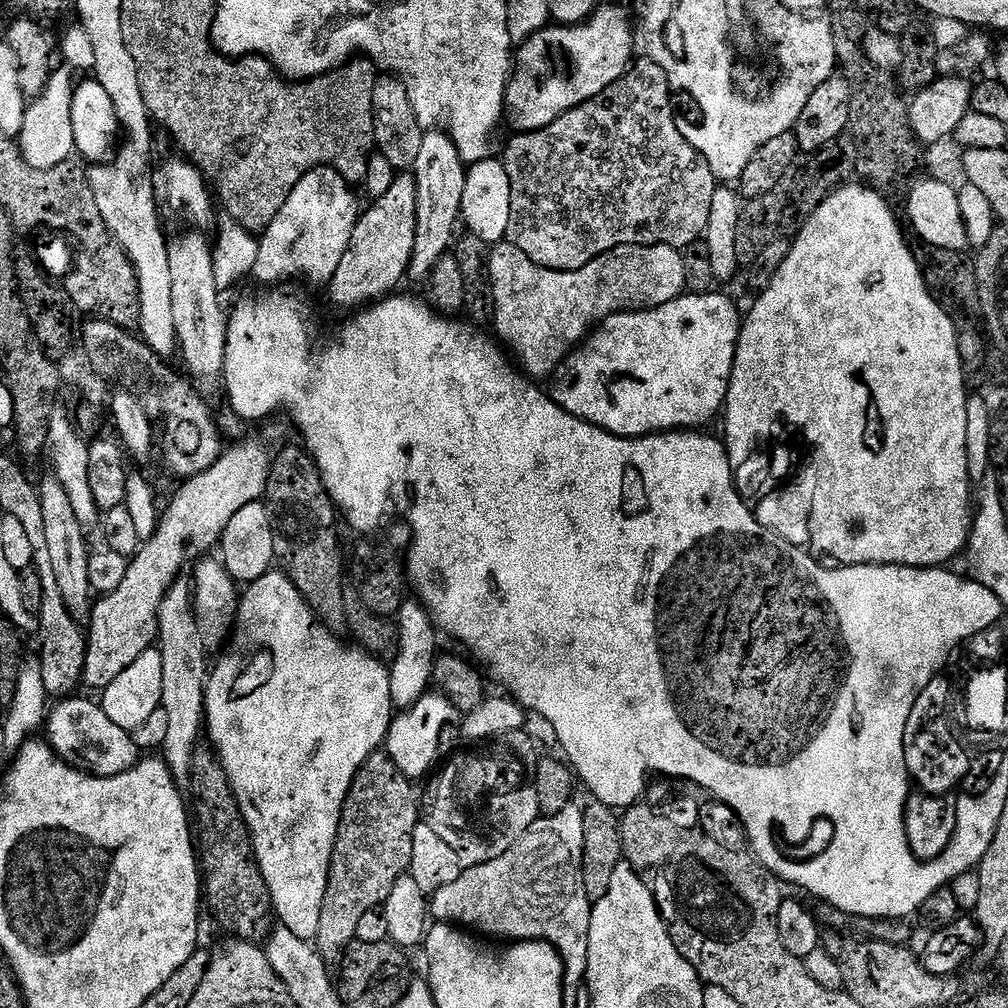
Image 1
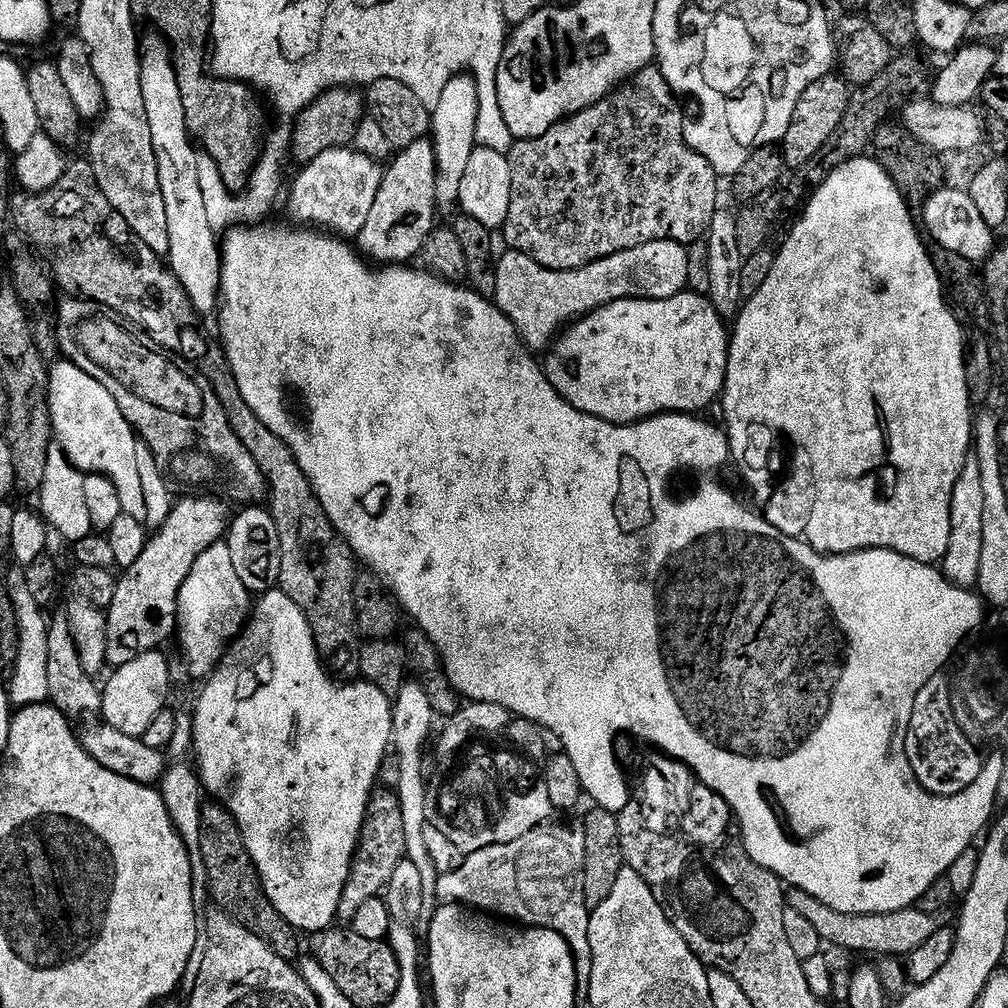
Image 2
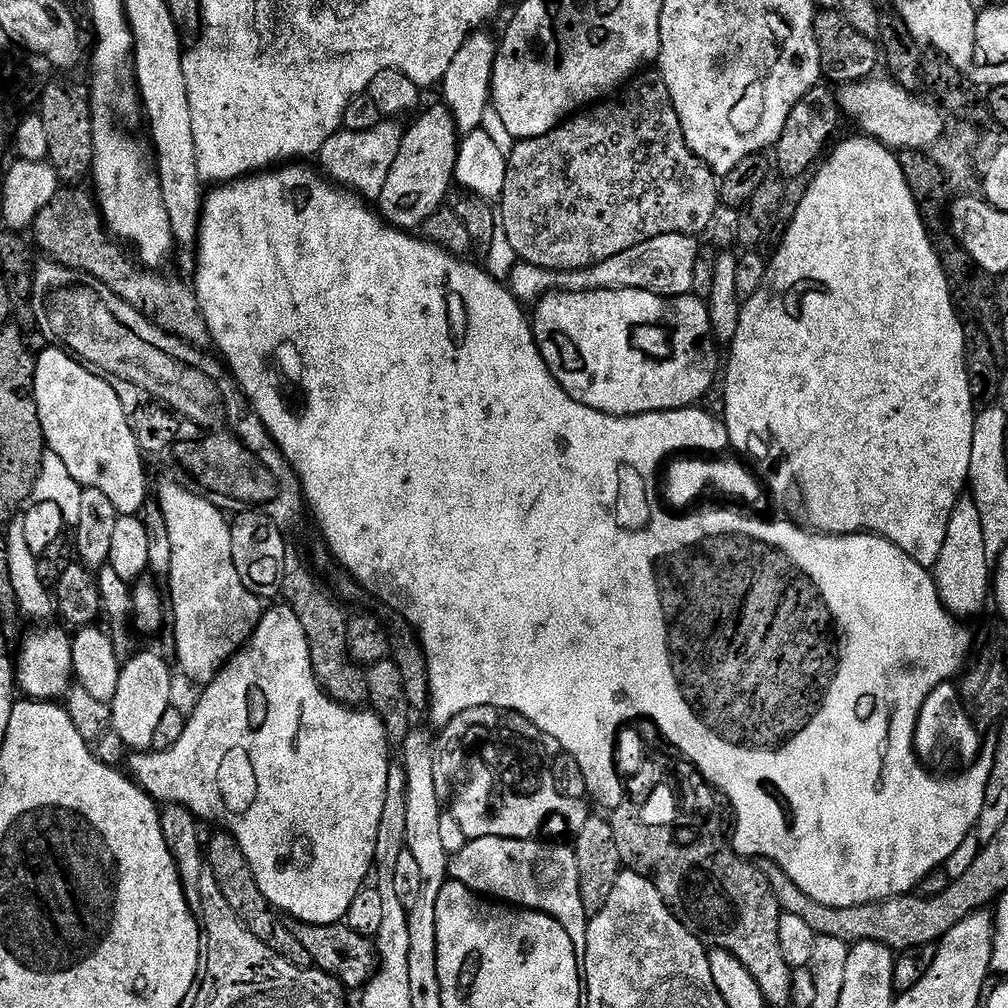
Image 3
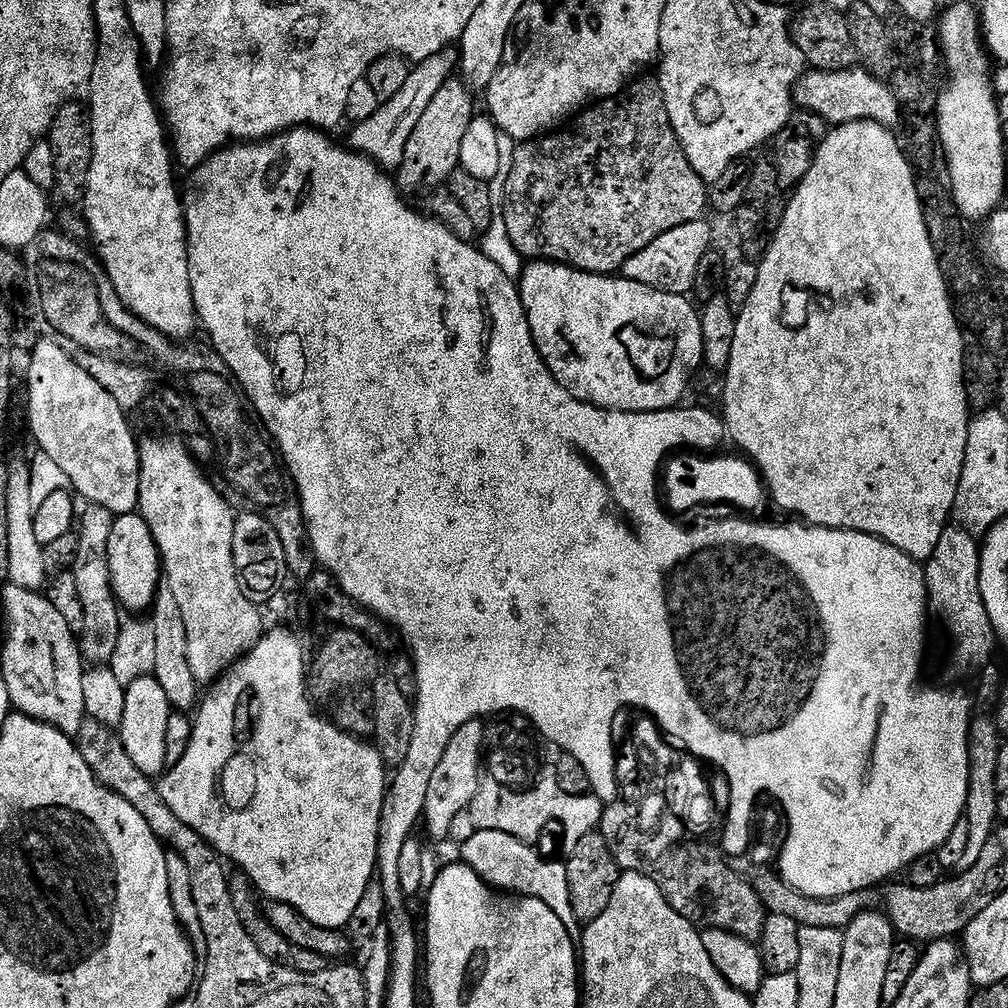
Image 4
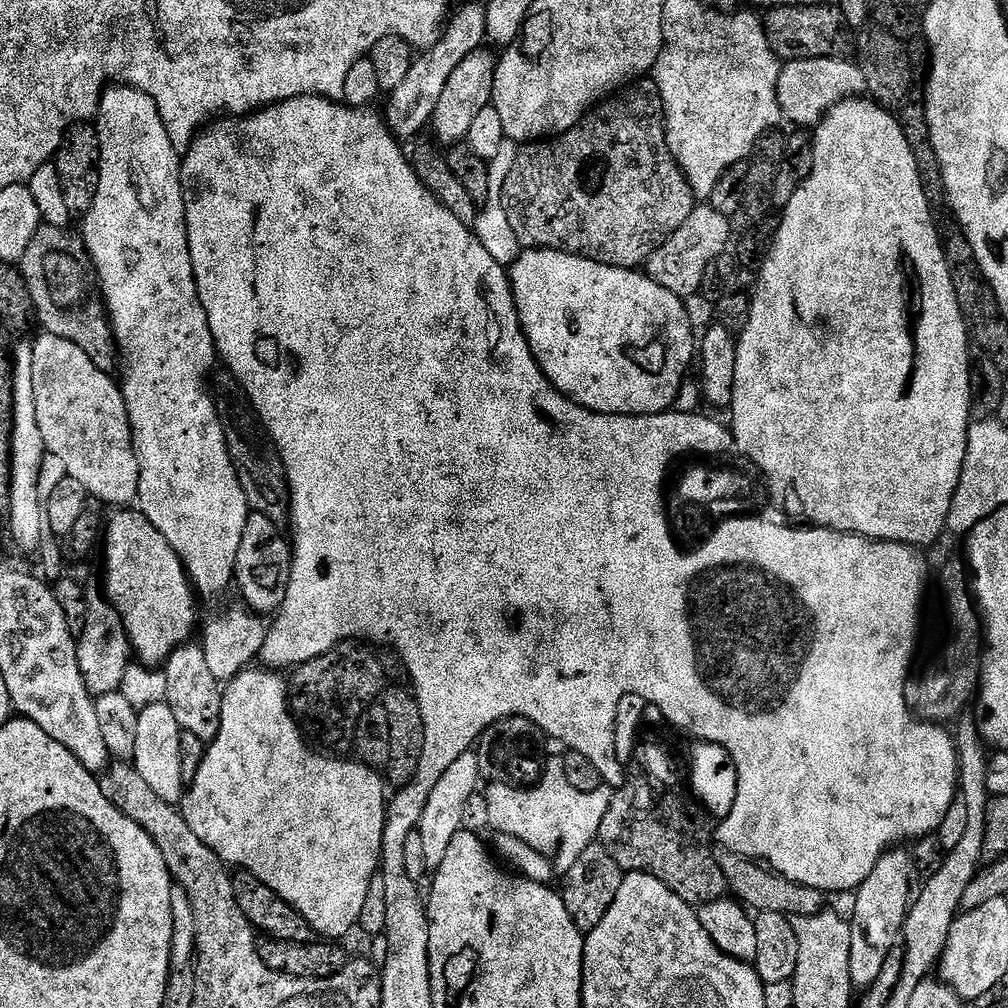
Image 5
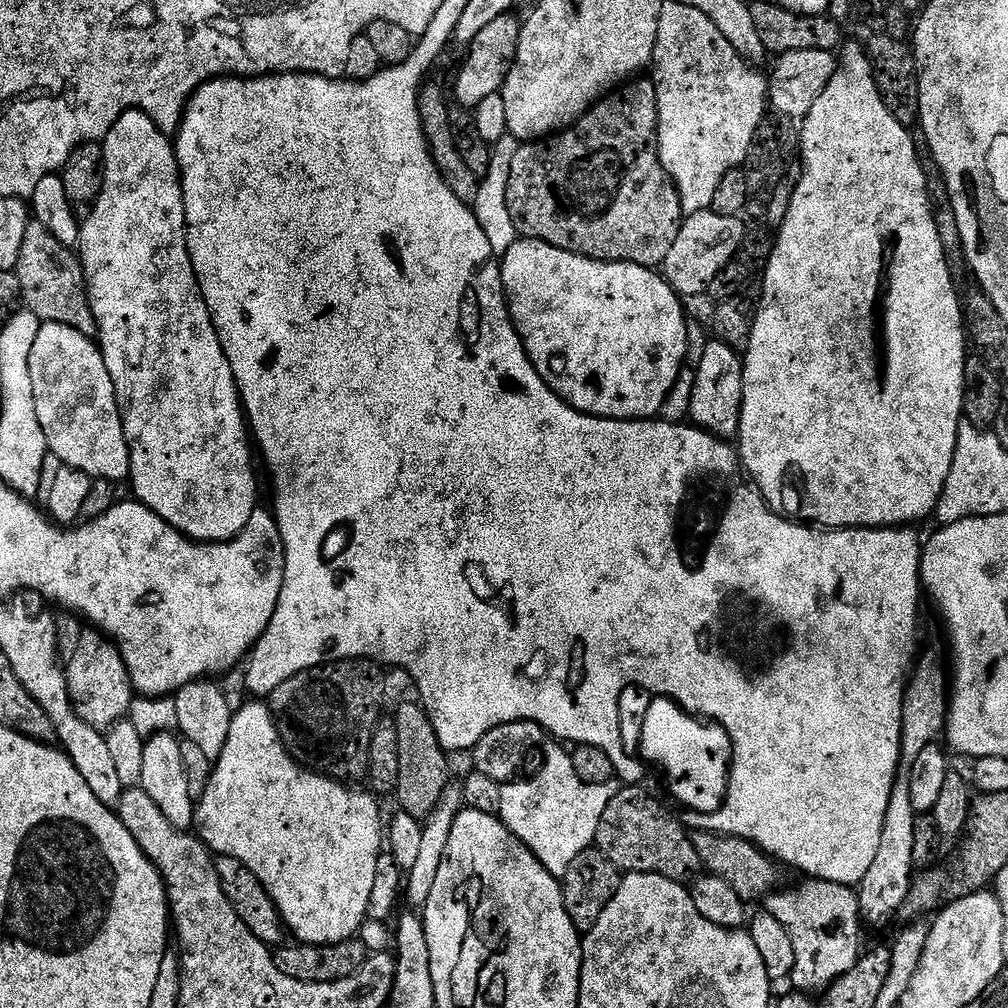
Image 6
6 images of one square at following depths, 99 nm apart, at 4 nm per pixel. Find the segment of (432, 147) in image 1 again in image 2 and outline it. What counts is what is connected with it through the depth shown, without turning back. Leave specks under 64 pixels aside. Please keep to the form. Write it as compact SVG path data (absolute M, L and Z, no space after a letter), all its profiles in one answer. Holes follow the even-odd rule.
M461 74L446 82L438 106L431 109L430 139L436 155L436 203L441 209L457 203L462 188L462 177L466 174L466 165L470 154L477 148L476 118L480 113L478 90L471 75Z

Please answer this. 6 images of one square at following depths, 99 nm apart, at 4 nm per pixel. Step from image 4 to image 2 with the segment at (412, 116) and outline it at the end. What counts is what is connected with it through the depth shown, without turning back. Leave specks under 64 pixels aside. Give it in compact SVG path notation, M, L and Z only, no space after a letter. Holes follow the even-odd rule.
M355 147L331 148L299 169L292 193L288 196L288 212L300 226L315 226L341 238L359 237L366 217L378 198L384 168Z

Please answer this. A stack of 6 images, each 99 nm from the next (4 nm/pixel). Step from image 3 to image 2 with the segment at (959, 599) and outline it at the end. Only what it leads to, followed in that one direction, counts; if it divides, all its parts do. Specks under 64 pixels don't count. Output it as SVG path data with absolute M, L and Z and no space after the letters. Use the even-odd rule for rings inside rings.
M972 454L962 466L962 474L958 474L958 482L954 482L954 494L950 498L950 546L946 546L946 554L942 561L944 576L960 588L976 588L978 569L982 563L982 526L985 514L986 497L982 487L982 466L978 466L978 458Z

